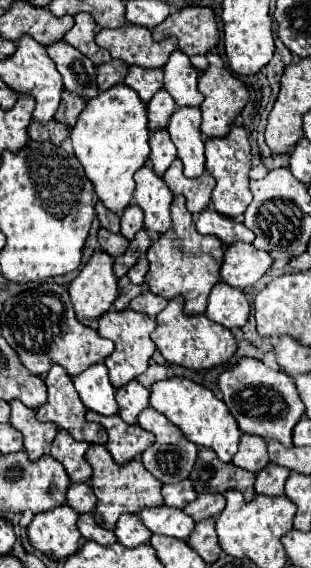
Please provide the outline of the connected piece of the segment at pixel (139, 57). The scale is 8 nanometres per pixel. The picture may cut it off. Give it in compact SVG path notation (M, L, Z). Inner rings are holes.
M126 23L120 29L100 29L96 43L110 51L114 59L122 59L128 65L140 65L146 69L164 67L168 55L176 49L176 39L166 37L154 41L150 29Z

